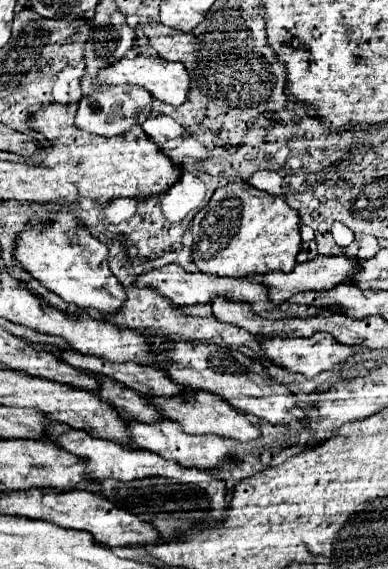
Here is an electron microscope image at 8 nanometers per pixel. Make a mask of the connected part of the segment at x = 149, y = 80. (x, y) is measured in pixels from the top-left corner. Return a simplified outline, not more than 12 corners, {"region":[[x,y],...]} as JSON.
{"region":[[160,57],[120,59],[98,73],[100,85],[132,83],[182,105],[186,67]]}

